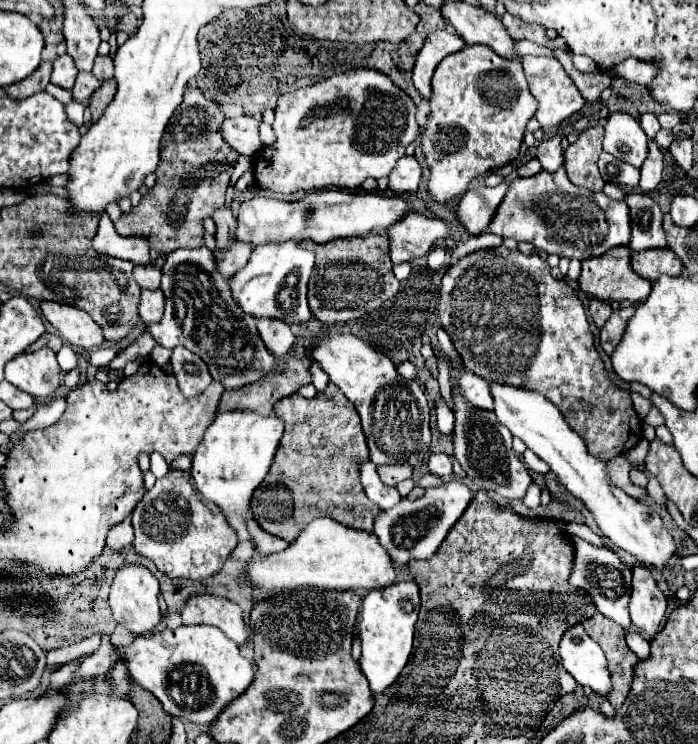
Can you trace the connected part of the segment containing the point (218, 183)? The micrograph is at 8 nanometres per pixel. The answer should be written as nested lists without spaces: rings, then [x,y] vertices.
[[[187,89],[161,139],[161,161],[155,171],[155,187],[141,197],[137,207],[131,207],[129,213],[123,213],[115,221],[119,233],[145,235],[153,257],[171,253],[179,247],[191,249],[203,245],[203,219],[225,205],[227,183],[239,155],[229,149],[221,137],[223,119],[215,101],[205,99],[199,89]]]

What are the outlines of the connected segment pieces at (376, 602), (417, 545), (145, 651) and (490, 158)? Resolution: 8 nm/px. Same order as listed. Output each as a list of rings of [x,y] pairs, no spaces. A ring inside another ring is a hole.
[[[401,581],[385,589],[373,589],[363,599],[357,619],[357,633],[363,647],[359,665],[373,693],[383,693],[407,665],[413,651],[413,635],[419,605],[419,587],[415,581]]]
[[[451,479],[437,489],[427,489],[421,499],[403,501],[403,503],[399,501],[399,505],[395,505],[393,509],[379,511],[379,515],[375,517],[373,533],[385,545],[385,551],[391,555],[395,565],[407,565],[411,559],[429,559],[443,543],[449,529],[469,507],[473,497],[475,495],[465,487],[463,481]]]
[[[183,625],[155,631],[149,639],[135,637],[131,645],[117,647],[115,659],[127,663],[129,677],[151,691],[169,715],[197,725],[211,725],[223,707],[249,687],[255,675],[255,667],[239,653],[239,647],[211,625]]]
[[[467,45],[459,53],[445,57],[435,69],[431,87],[431,113],[421,135],[421,151],[431,171],[427,195],[437,203],[449,203],[467,191],[471,179],[499,169],[517,157],[523,143],[525,125],[537,111],[537,101],[529,93],[521,63],[499,57],[487,45]]]

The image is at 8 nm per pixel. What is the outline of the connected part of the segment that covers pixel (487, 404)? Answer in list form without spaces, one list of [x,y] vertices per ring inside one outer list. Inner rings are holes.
[[[465,371],[459,377],[457,383],[457,391],[461,397],[465,397],[465,401],[469,401],[469,405],[473,405],[475,409],[485,409],[485,411],[493,411],[493,397],[489,393],[489,385],[485,379],[477,377],[475,373]]]

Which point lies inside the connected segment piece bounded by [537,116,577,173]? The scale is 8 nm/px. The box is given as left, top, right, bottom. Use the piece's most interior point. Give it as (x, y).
(550, 155)

